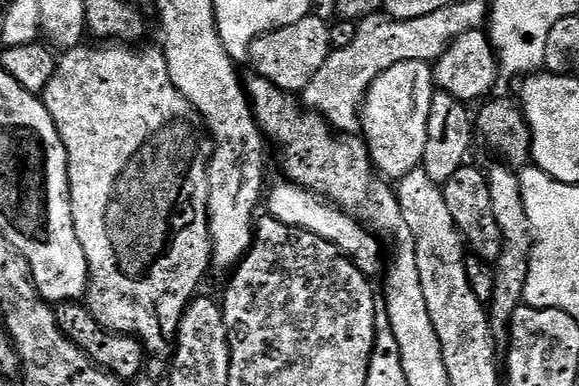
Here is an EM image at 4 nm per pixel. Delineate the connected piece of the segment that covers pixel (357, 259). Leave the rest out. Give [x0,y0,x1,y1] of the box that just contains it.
[267,184,381,275]

